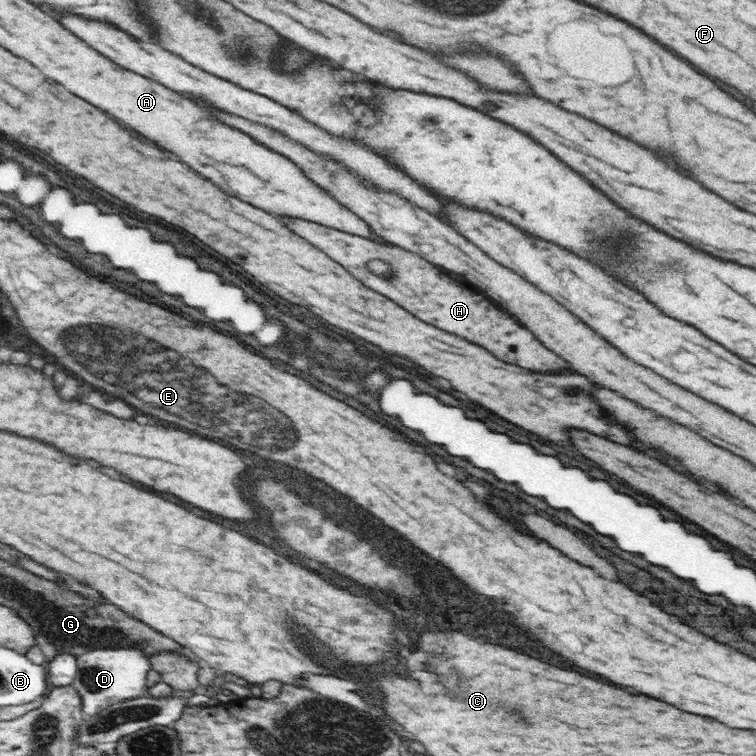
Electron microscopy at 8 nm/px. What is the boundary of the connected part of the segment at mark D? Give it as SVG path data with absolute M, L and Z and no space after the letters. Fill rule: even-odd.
M140 647L102 648L78 656L78 670L72 686L82 697L83 718L97 715L101 710L122 701L143 696L151 666L150 656Z

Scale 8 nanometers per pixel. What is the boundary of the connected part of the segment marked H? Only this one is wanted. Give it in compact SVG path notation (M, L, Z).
M284 220L290 230L306 238L316 248L324 250L332 260L342 264L352 276L373 291L394 300L408 312L432 326L456 334L475 345L490 351L493 356L510 362L512 366L536 370L536 372L565 373L570 365L560 356L548 350L536 335L524 327L496 301L488 297L477 286L471 285L461 275L438 265L426 262L418 254L406 252L396 246L382 246L368 238L352 236L340 230L318 226L304 220Z

